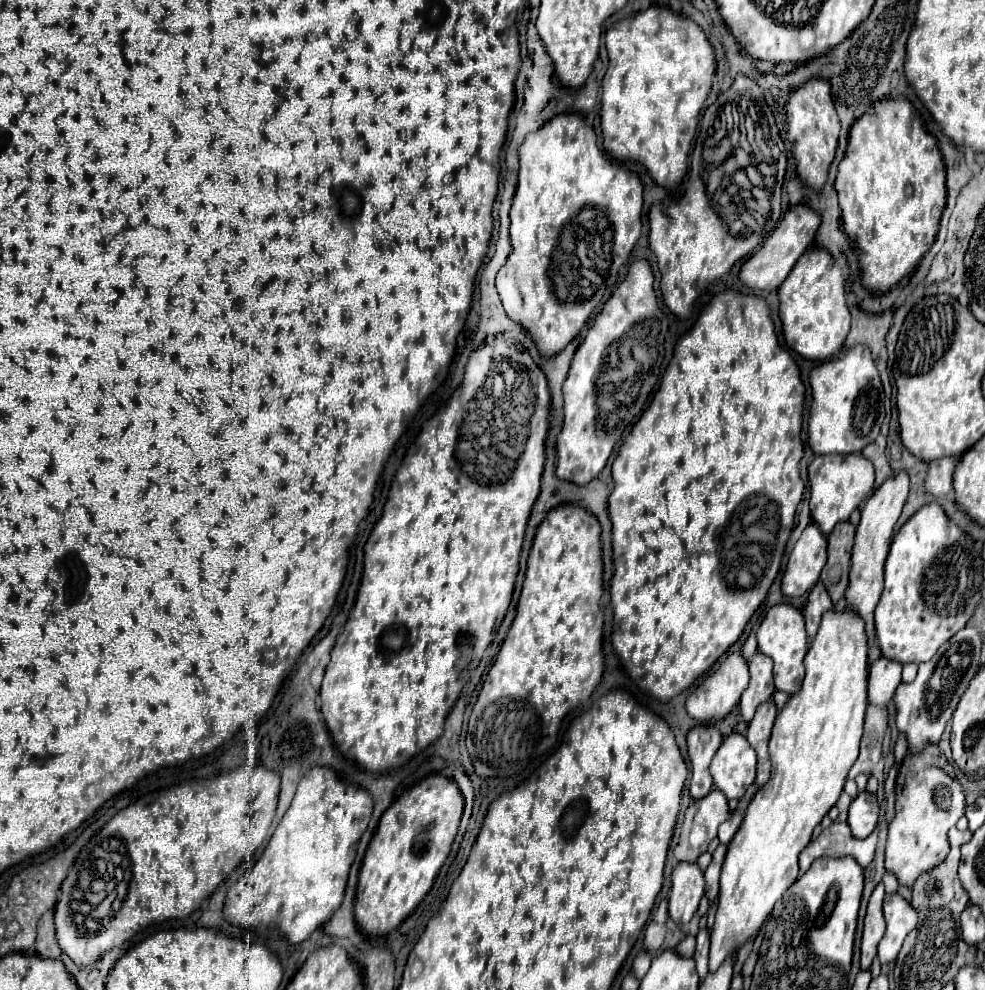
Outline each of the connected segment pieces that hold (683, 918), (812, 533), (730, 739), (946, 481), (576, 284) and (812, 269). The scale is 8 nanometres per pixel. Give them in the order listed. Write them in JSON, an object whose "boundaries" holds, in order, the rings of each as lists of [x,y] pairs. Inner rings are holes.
{"boundaries":[[[[680,863],[672,873],[668,913],[674,923],[688,923],[704,895],[704,873],[696,863]]],[[[810,523],[790,553],[788,567],[782,579],[782,593],[786,597],[806,595],[820,579],[826,565],[826,535],[816,523]]],[[[732,733],[722,741],[710,765],[710,775],[714,779],[714,787],[720,789],[726,799],[744,797],[756,777],[756,751],[744,735]]],[[[942,457],[928,463],[928,473],[924,487],[934,497],[944,497],[952,491],[952,475],[958,459],[956,457]]],[[[580,113],[556,115],[550,123],[546,123],[546,127],[542,127],[542,131],[536,131],[534,135],[526,137],[526,143],[522,143],[522,147],[520,147],[520,175],[518,175],[518,187],[516,187],[514,203],[512,203],[512,209],[510,209],[512,253],[506,259],[502,271],[498,271],[496,287],[498,287],[500,299],[502,299],[502,305],[504,305],[506,313],[508,313],[508,317],[522,325],[522,329],[536,343],[542,357],[558,355],[582,331],[582,327],[588,323],[588,319],[592,317],[596,307],[600,307],[604,303],[604,299],[608,297],[608,293],[614,289],[614,283],[618,279],[618,271],[628,261],[630,251],[632,251],[632,247],[636,245],[636,241],[640,237],[640,231],[642,231],[640,215],[642,215],[642,183],[640,183],[638,175],[628,171],[626,167],[616,167],[598,149],[598,139],[596,139],[594,129],[586,123],[586,119]]],[[[812,247],[798,259],[790,279],[778,289],[780,321],[786,345],[804,359],[822,361],[836,355],[850,331],[850,311],[846,305],[846,289],[840,267],[826,249]]]]}

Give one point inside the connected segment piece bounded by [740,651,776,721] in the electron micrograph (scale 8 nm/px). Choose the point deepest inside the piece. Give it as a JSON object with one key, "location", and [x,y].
{"location":[761,687]}

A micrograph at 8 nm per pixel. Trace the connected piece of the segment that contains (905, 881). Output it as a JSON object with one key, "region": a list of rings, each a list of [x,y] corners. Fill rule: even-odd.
{"region":[[[928,747],[922,755],[906,755],[902,763],[904,781],[898,783],[896,815],[888,827],[886,843],[886,871],[896,875],[900,885],[912,887],[916,879],[938,867],[948,851],[948,831],[964,815],[964,791],[954,773],[942,769],[938,761],[946,761],[938,747]]]}

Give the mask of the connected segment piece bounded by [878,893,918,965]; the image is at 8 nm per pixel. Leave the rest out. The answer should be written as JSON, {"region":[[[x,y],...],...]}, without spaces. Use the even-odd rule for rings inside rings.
{"region":[[[892,893],[884,897],[884,919],[886,933],[878,945],[878,959],[882,965],[896,961],[906,935],[918,923],[918,915],[906,899],[902,899],[898,893]]]}

